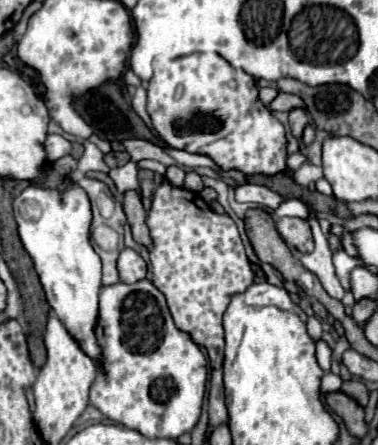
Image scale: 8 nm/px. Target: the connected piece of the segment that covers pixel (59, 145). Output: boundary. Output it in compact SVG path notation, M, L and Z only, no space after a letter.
M48 135L48 139L44 141L44 149L46 149L46 167L50 167L54 161L70 153L70 141L66 141L60 135Z

